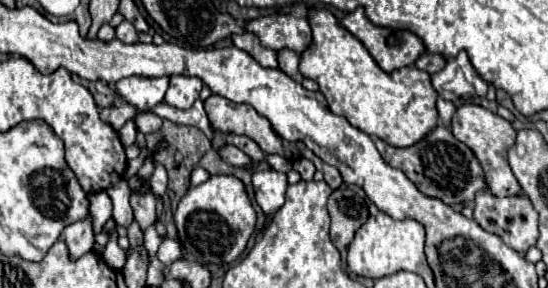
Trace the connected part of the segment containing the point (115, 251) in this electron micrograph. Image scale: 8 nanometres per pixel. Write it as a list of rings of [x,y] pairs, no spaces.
[[[113,227],[109,231],[109,241],[105,245],[105,251],[101,255],[101,259],[113,269],[113,271],[121,271],[125,265],[125,251],[117,245],[117,227]]]

